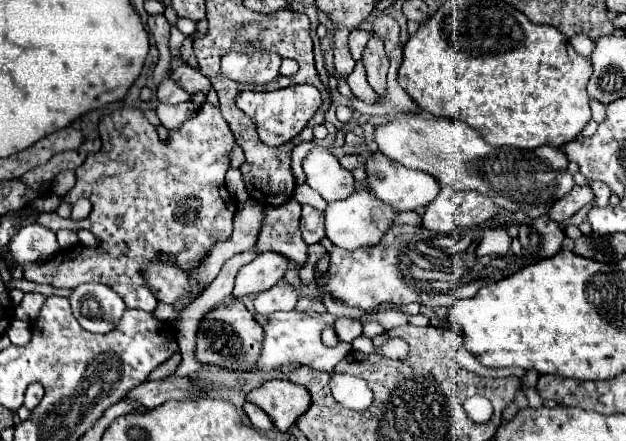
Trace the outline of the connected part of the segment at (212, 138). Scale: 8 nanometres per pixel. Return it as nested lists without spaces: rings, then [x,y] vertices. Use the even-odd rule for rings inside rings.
[[[210,102],[202,104],[198,114],[180,128],[170,130],[166,142],[158,138],[156,126],[152,126],[136,106],[124,106],[102,116],[98,132],[102,148],[96,154],[90,154],[86,164],[76,168],[76,186],[64,196],[64,200],[74,204],[78,198],[88,198],[92,202],[92,212],[86,220],[80,220],[80,228],[90,228],[90,232],[100,240],[100,248],[74,246],[72,250],[58,252],[44,264],[26,264],[24,278],[36,284],[50,284],[54,288],[76,288],[84,282],[106,284],[122,296],[128,308],[154,312],[158,300],[146,288],[140,266],[144,262],[168,258],[186,270],[190,264],[198,262],[214,242],[228,240],[232,234],[232,218],[238,206],[226,190],[224,174],[230,168],[234,134],[222,118],[220,108]]]

